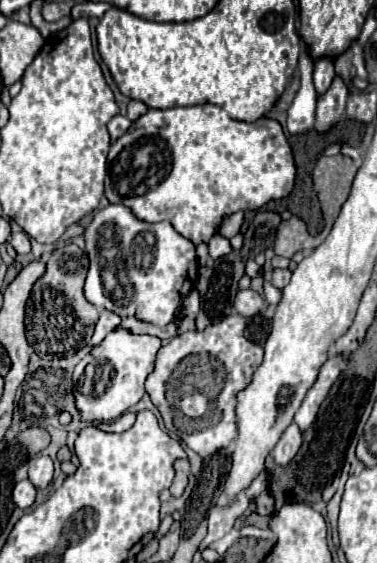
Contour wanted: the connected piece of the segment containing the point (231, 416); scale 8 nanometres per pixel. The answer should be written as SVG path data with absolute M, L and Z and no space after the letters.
M231 313L223 321L209 325L205 331L187 331L187 333L175 335L171 343L159 349L155 369L145 381L145 389L153 405L159 409L167 431L177 435L189 449L193 449L201 457L209 457L217 453L219 449L227 447L235 439L235 433L237 433L237 423L235 423L237 399L235 397L239 389L243 389L243 385L251 381L255 367L261 365L263 361L263 347L257 343L251 343L245 337L245 327L247 327L247 319L237 313Z

